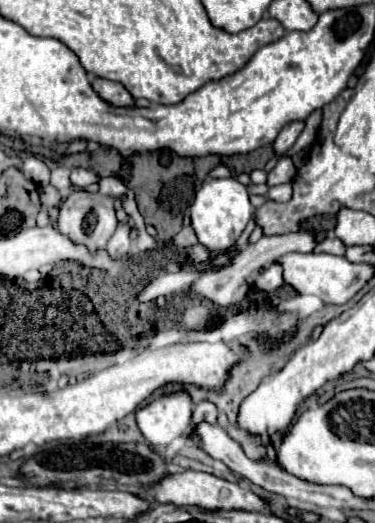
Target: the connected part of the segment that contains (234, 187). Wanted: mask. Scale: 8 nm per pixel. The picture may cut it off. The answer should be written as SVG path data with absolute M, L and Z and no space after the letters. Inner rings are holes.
M207 179L197 191L189 207L189 215L201 245L205 245L207 249L229 249L237 243L239 235L247 227L253 215L253 205L249 203L247 187L237 179Z

